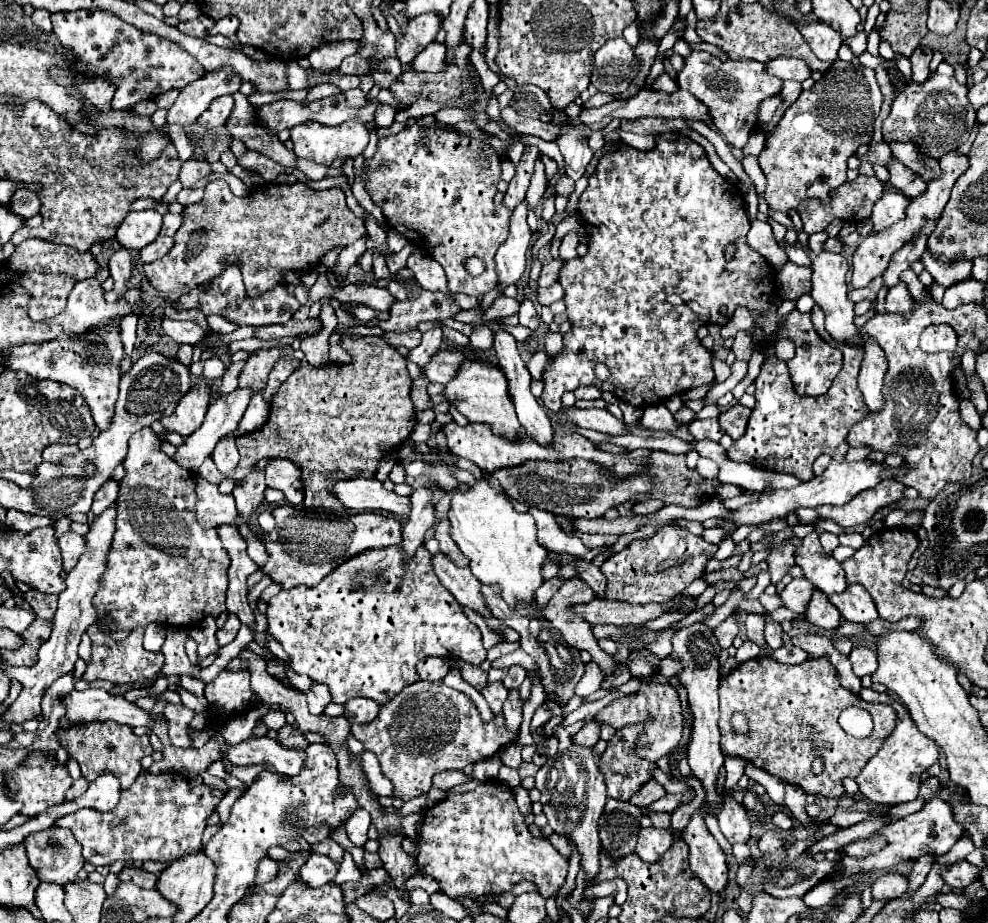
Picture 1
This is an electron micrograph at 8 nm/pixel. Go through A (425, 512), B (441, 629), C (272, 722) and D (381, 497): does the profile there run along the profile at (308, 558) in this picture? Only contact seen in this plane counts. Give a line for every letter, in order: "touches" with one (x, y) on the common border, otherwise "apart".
A: touches (401, 535)
B: touches (339, 566)
C: apart
D: touches (367, 510)

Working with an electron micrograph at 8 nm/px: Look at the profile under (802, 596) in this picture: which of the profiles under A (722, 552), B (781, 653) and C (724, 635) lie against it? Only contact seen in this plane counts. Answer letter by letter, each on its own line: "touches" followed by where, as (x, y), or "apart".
A: apart
B: apart
C: apart

